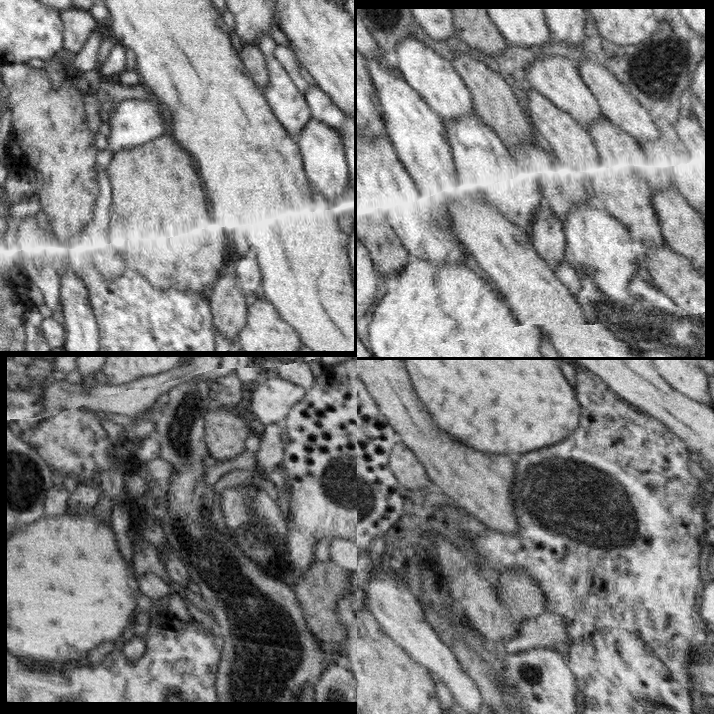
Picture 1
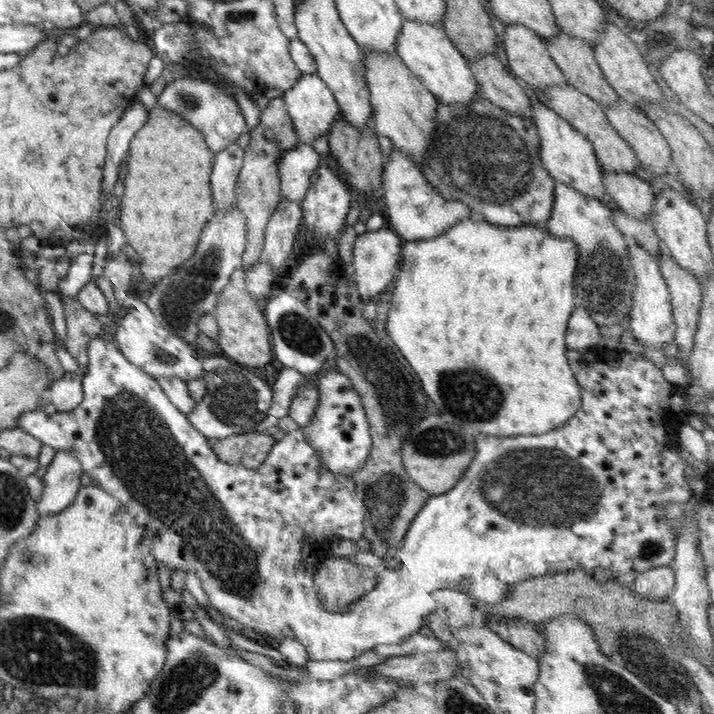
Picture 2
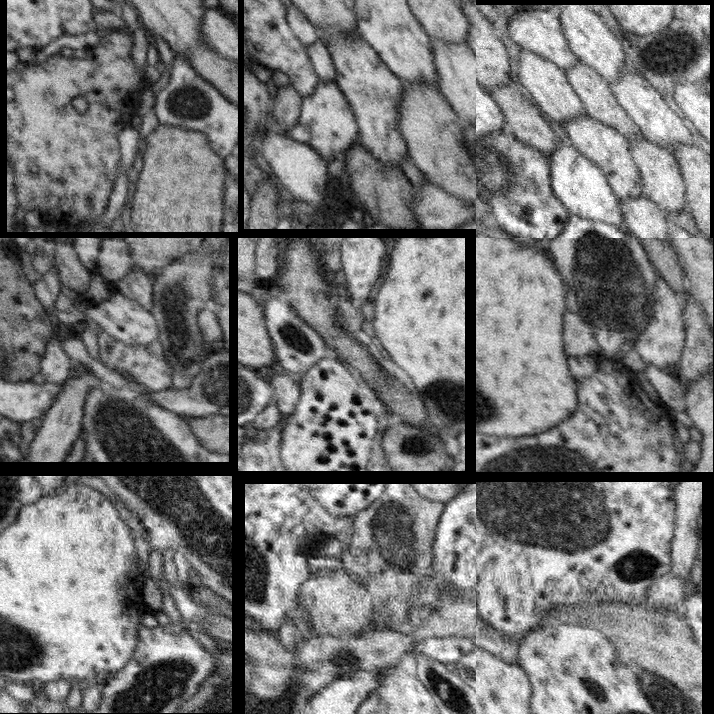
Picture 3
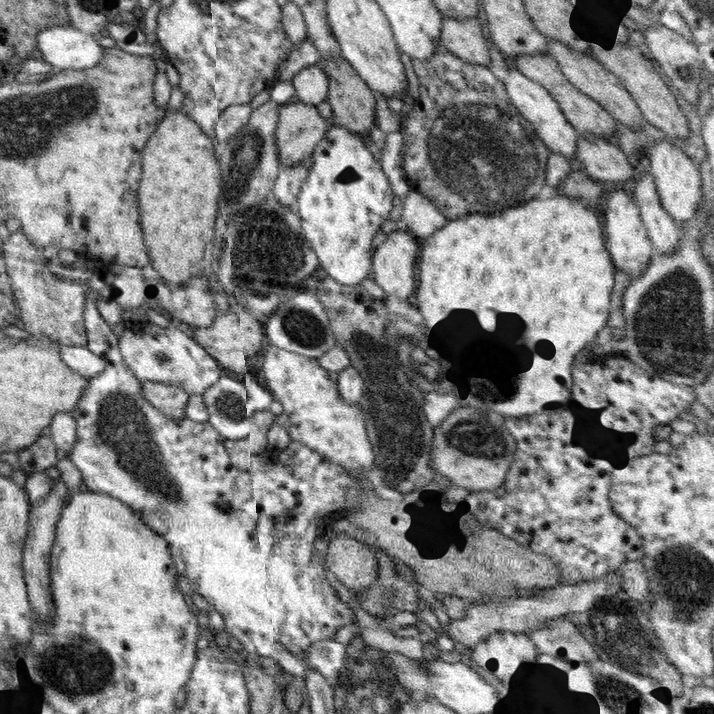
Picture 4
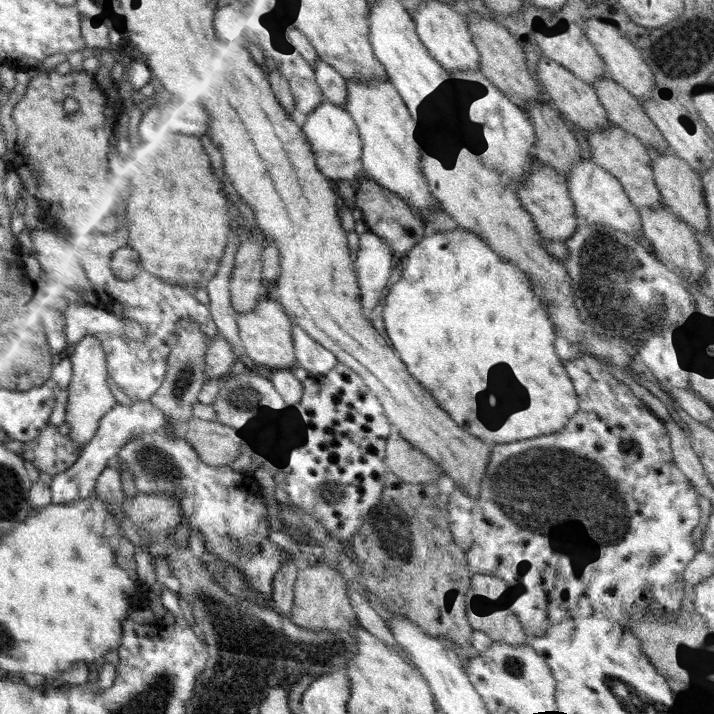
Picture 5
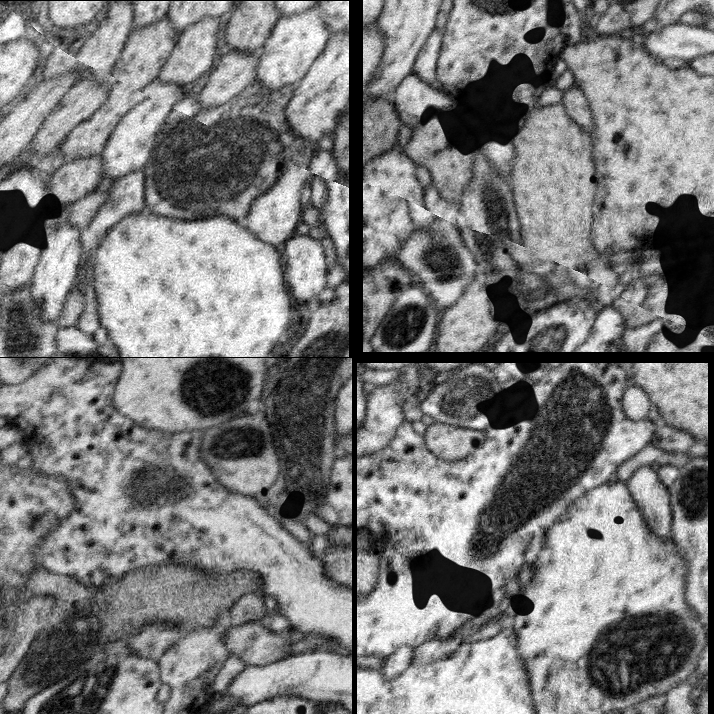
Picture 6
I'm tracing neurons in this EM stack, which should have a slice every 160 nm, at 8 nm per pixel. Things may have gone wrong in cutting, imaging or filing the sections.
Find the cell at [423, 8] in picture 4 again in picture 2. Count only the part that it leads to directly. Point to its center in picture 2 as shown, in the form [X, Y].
[423, 48]

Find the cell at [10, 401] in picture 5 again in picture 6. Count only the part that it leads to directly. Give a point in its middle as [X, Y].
[451, 532]

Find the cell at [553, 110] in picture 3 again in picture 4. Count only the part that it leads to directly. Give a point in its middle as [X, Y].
[512, 32]

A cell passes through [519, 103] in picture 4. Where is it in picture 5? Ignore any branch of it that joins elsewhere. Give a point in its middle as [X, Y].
[599, 198]

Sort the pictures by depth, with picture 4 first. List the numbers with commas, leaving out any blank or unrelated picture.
4, 6, 2, 3, 5, 1

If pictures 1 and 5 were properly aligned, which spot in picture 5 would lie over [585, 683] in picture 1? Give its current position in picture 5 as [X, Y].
[573, 679]

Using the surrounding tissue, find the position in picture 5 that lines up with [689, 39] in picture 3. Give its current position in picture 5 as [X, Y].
[696, 30]

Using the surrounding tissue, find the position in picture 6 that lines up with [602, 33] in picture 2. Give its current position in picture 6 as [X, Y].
[106, 45]

